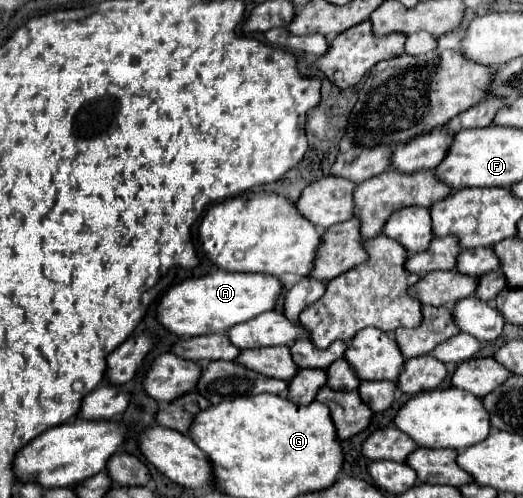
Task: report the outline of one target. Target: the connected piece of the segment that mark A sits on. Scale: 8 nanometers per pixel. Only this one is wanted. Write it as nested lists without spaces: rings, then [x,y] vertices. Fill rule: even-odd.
[[[215,271],[205,277],[189,277],[173,285],[157,307],[163,327],[179,337],[197,337],[207,333],[227,333],[233,325],[245,323],[265,311],[271,311],[283,293],[283,281],[265,273],[229,273]]]

